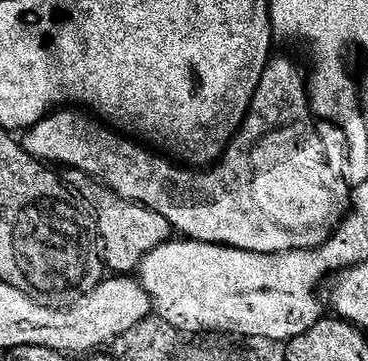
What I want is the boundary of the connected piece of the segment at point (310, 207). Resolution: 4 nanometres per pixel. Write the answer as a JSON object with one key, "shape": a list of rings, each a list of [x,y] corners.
{"shape":[[[286,56],[280,57],[279,60],[278,57],[271,59],[270,63],[266,65],[264,74],[260,78],[260,86],[256,86],[256,94],[252,98],[244,122],[238,128],[238,133],[235,134],[234,139],[231,140],[225,152],[223,152],[222,159],[205,170],[191,170],[189,167],[179,166],[177,163],[167,159],[165,155],[155,154],[149,147],[111,130],[105,123],[99,122],[89,115],[86,115],[87,117],[81,116],[78,112],[81,111],[54,110],[47,114],[38,124],[25,129],[23,136],[26,137],[21,137],[20,143],[25,148],[26,153],[33,156],[35,160],[41,160],[47,165],[58,166],[54,164],[63,164],[63,169],[74,169],[83,172],[94,180],[98,180],[106,188],[112,189],[116,194],[120,194],[126,200],[131,200],[137,204],[142,204],[145,208],[156,210],[156,214],[164,214],[164,218],[168,218],[168,222],[173,226],[175,233],[181,234],[183,237],[199,240],[205,244],[222,244],[225,248],[239,248],[245,252],[255,252],[256,254],[280,254],[281,252],[295,252],[296,250],[309,252],[318,248],[324,242],[328,242],[328,238],[342,225],[342,221],[346,219],[346,213],[350,211],[352,192],[349,187],[346,189],[345,182],[334,173],[334,168],[330,165],[329,158],[326,157],[326,144],[322,141],[321,134],[318,133],[317,126],[319,127],[319,125],[316,123],[314,110],[310,107],[307,73],[302,73]]]}

